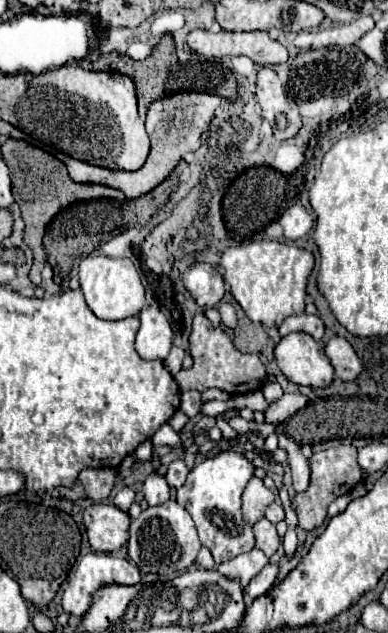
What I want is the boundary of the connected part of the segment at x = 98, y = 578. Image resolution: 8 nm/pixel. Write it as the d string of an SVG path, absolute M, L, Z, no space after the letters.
M87 553L63 593L63 611L81 617L91 601L93 591L105 583L135 585L139 583L139 569L129 559L113 557L109 553Z

